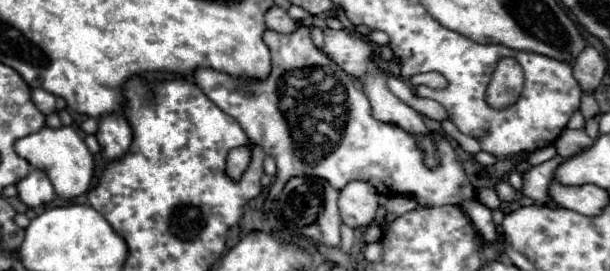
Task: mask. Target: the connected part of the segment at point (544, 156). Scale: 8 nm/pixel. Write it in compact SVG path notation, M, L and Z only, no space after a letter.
M549 145L531 153L527 161L530 167L533 167L534 165L540 165L540 163L548 161L548 159L551 159L556 154L556 148L553 145Z

